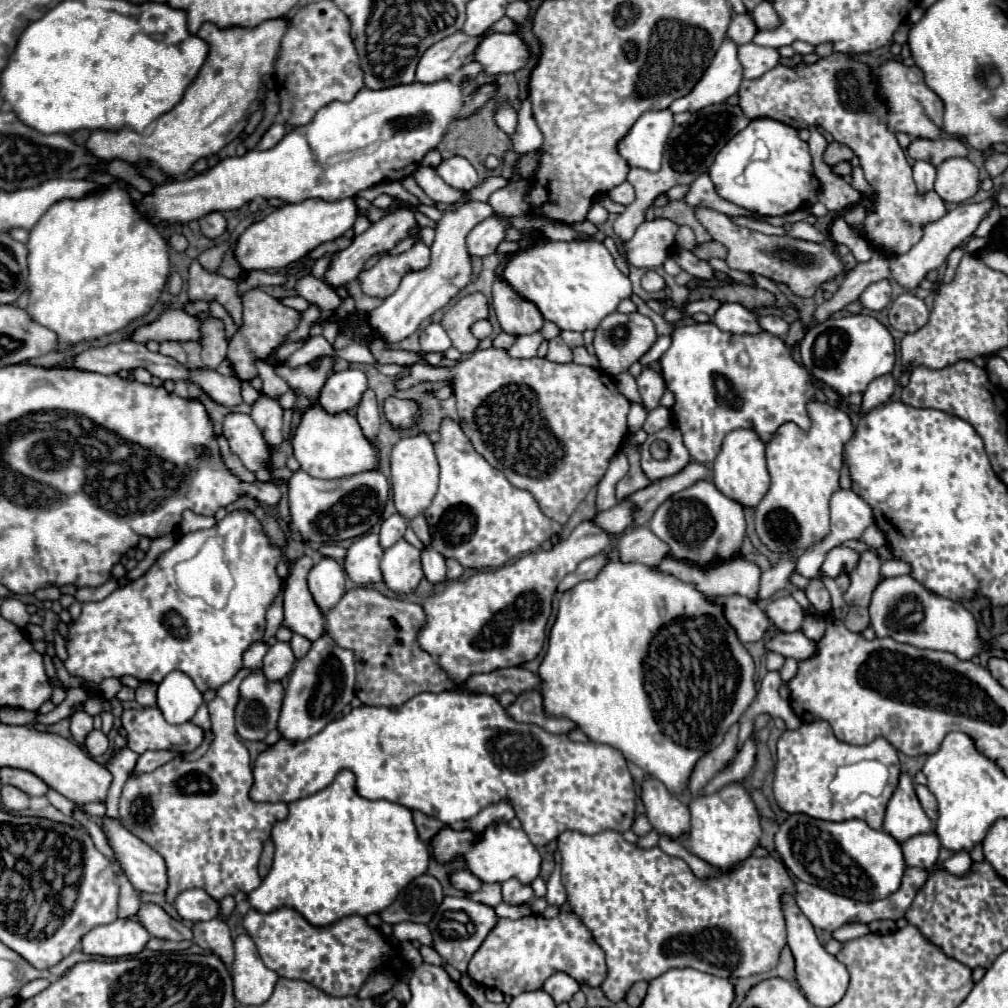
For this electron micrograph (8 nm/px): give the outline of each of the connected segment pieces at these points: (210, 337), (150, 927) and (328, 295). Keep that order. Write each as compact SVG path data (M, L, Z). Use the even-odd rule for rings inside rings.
M209 313L199 315L207 327L201 327L203 339L201 339L201 357L207 367L215 369L225 357L227 357L227 341L225 341L225 325L221 319L211 317ZM205 329L205 331L203 331Z
M145 903L139 913L139 923L143 927L147 927L147 931L157 937L157 939L171 939L171 941L193 941L193 935L191 935L191 929L185 927L183 923L175 921L173 917L169 917L159 905L153 905L153 903Z
M313 275L303 277L297 287L295 287L297 295L305 297L309 303L315 303L321 311L337 311L343 303L343 299L337 295L335 289L327 287L323 281L315 279Z

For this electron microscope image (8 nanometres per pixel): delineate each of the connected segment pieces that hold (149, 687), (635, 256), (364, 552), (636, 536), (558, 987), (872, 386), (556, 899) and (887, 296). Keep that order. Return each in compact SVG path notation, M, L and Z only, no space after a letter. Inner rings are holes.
M141 683L135 689L135 701L143 707L155 707L155 691L157 691L155 683Z
M665 217L641 223L631 241L623 243L623 253L627 257L627 263L643 269L661 267L665 259L673 255L677 229L679 225Z
M365 533L357 537L347 549L345 557L345 573L357 585L371 585L381 581L381 555L383 549L379 545L379 537L375 533Z
M645 525L621 535L615 547L619 547L619 559L623 559L623 563L647 563L653 567L669 555L669 547Z
M555 973L543 983L543 991L547 991L555 1003L569 1003L571 997L579 991L579 983L571 979L567 973Z
M891 373L887 375L881 375L879 379L873 379L867 387L867 391L863 393L863 405L861 409L863 411L871 411L883 403L887 403L893 395L893 389L895 389L895 379Z
M555 869L551 879L547 881L547 895L545 895L545 899L547 899L549 905L555 905L555 907L561 907L565 903L565 899L567 899L563 883L561 883L561 877L559 877L559 869Z
M887 279L871 283L859 297L859 301L863 303L863 307L871 309L871 311L881 311L891 303L891 285Z

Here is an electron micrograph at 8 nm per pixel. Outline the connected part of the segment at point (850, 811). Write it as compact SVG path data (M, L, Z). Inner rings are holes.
M811 721L811 723L801 723L801 727L797 727L797 729L791 729L791 731L787 729L779 737L773 793L775 793L775 801L781 807L781 811L785 811L789 815L803 813L813 819L839 821L839 823L847 821L847 819L863 819L869 827L881 829L887 803L889 803L889 799L897 787L897 781L899 781L899 773L901 773L901 767L899 767L897 751L887 739L877 737L867 745L849 745L849 743L839 741L833 735L831 725L827 721ZM865 759L877 759L889 767L891 777L889 777L889 783L887 783L883 795L857 797L855 801L851 801L847 805L837 803L829 791L829 783L835 777L837 767L839 765L853 765L853 763L859 763Z

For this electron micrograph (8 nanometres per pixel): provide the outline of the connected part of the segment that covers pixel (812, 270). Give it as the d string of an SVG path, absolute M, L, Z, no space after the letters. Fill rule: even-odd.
M697 207L695 213L697 213L697 219L701 221L701 225L705 227L705 231L715 241L721 241L727 247L729 255L725 261L727 261L729 269L763 275L771 281L783 283L797 297L813 297L817 293L817 289L821 289L823 283L827 283L835 277L843 277L847 271L845 263L835 253L835 249L831 249L823 243L811 243L805 239L795 239L791 235L781 235L781 237L763 235L763 233L751 231L745 227L737 227L735 223L729 221L727 215L707 209L707 207Z

